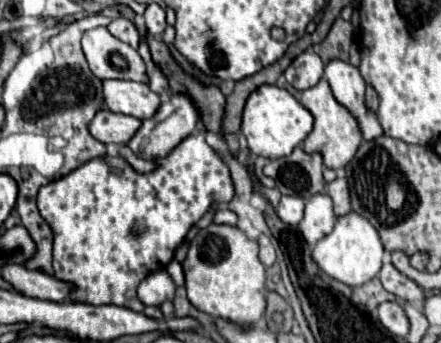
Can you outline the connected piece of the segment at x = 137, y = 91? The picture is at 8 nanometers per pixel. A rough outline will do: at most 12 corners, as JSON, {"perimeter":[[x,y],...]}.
{"perimeter":[[102,80],[104,106],[138,120],[160,98],[148,84]]}

